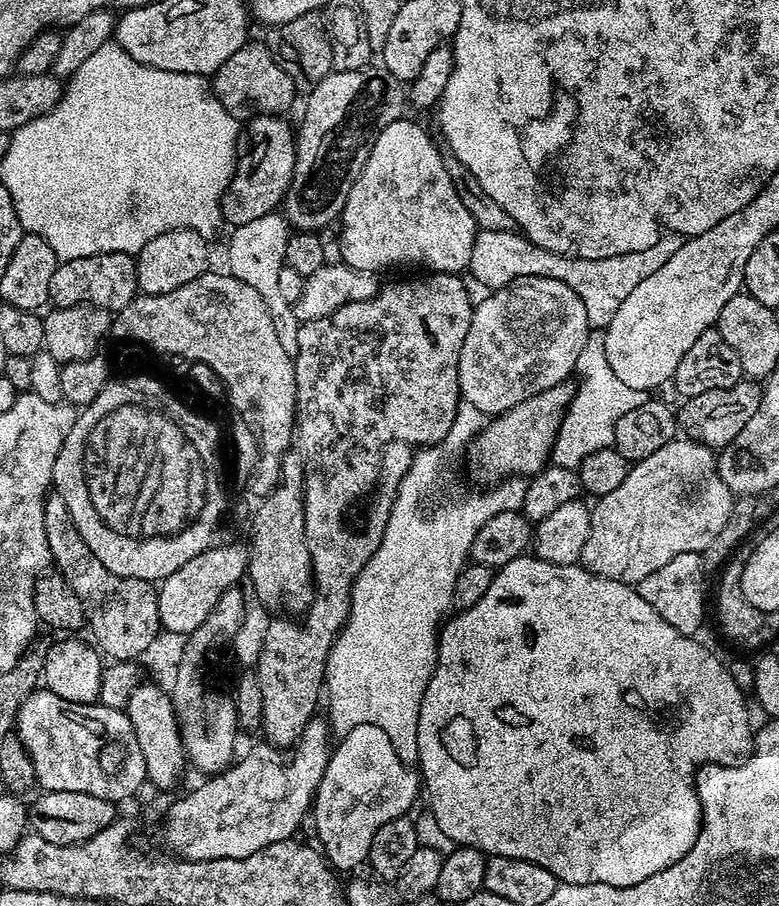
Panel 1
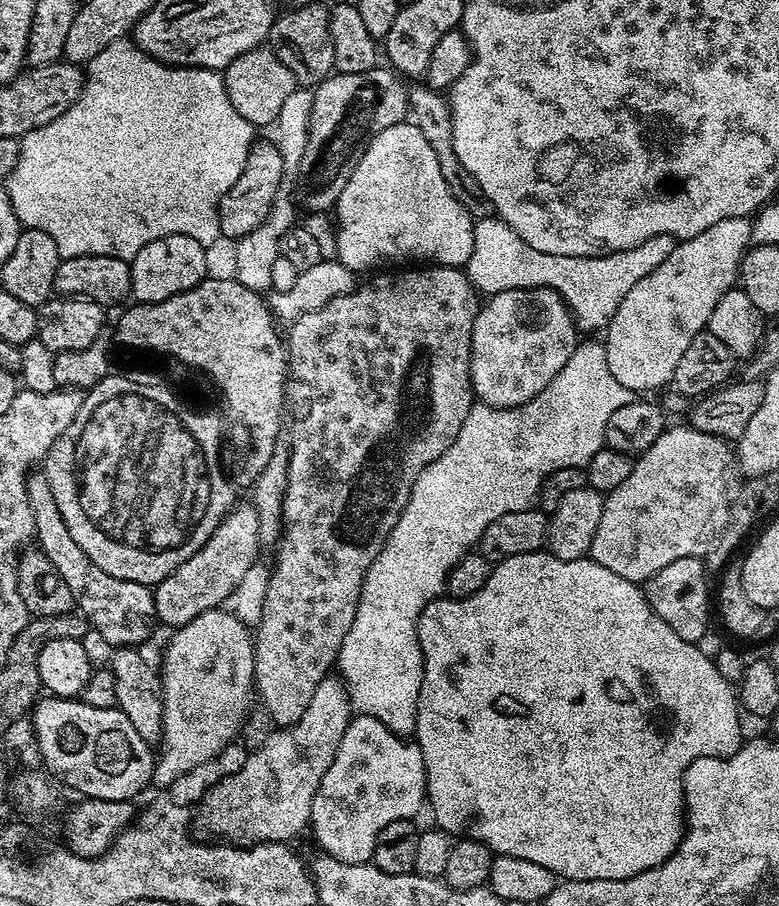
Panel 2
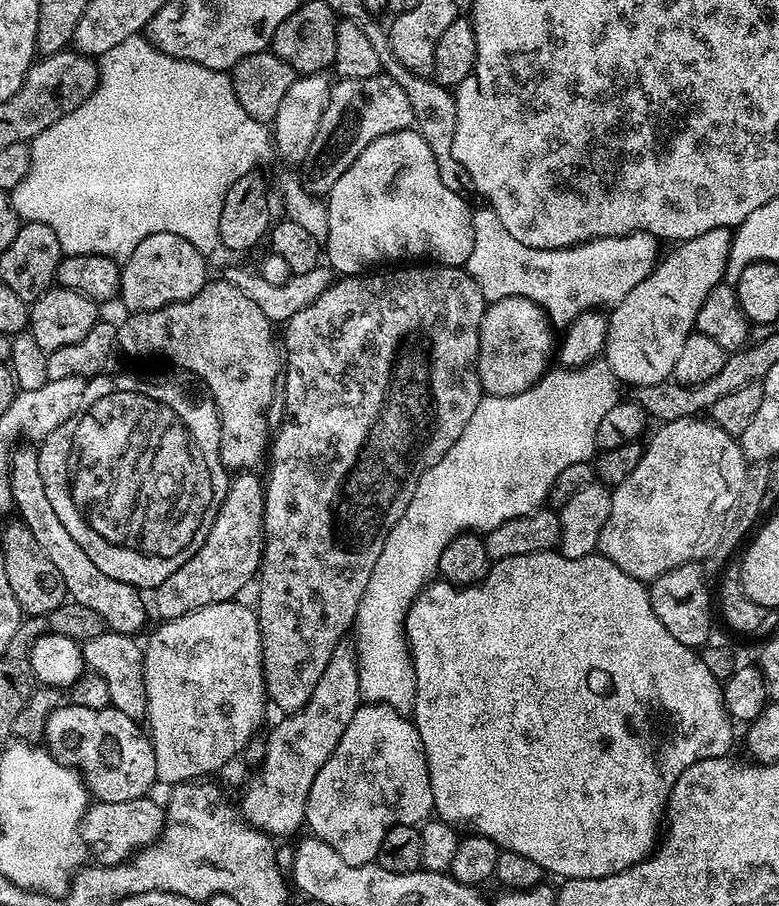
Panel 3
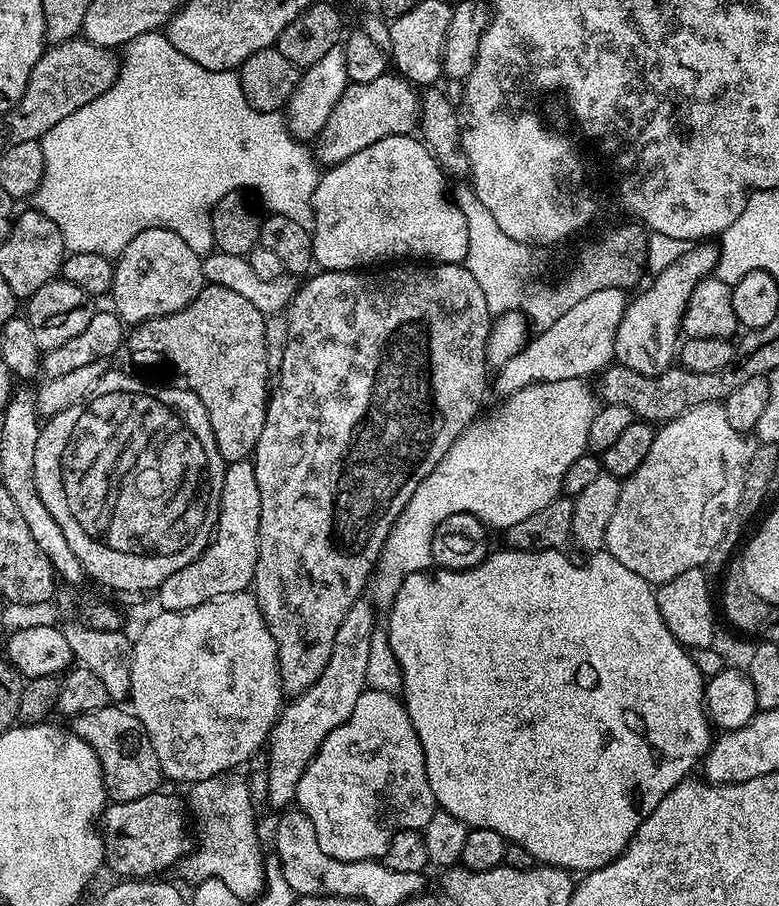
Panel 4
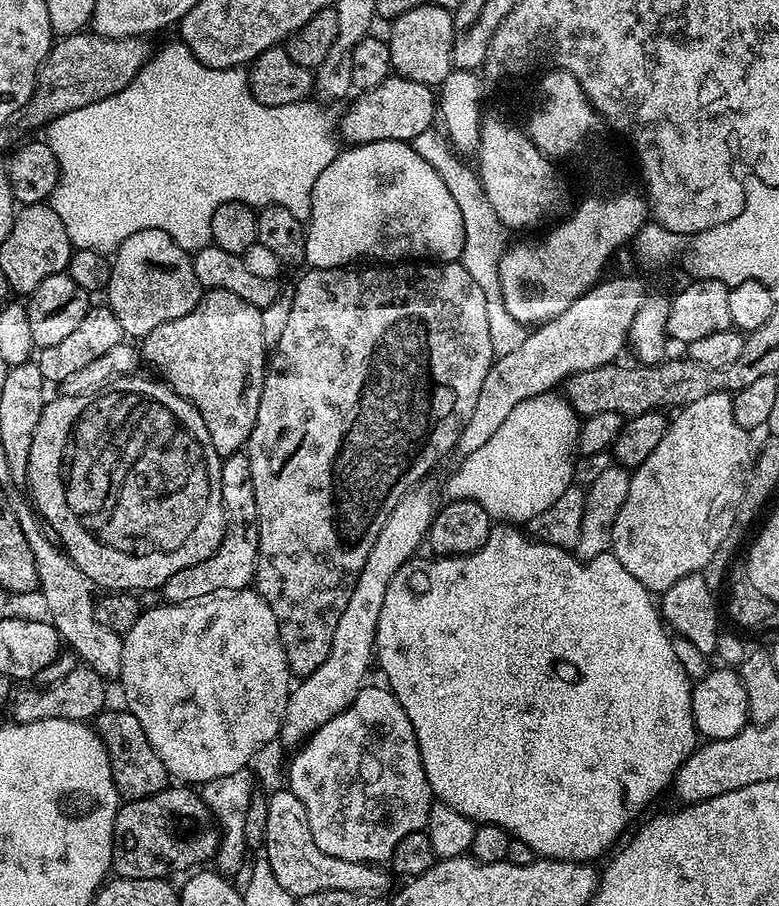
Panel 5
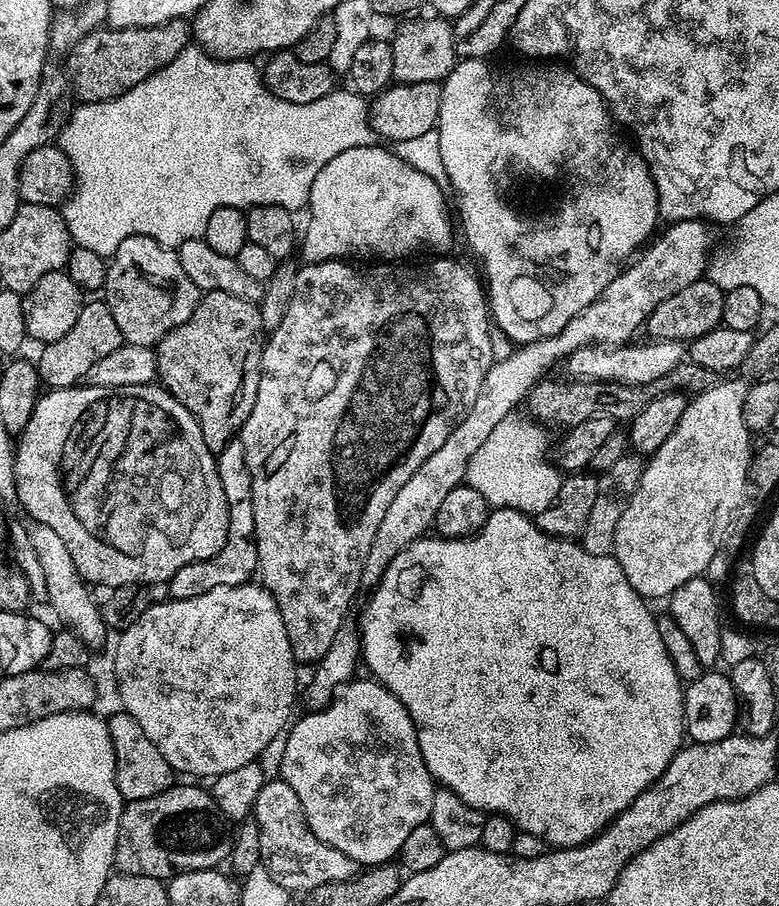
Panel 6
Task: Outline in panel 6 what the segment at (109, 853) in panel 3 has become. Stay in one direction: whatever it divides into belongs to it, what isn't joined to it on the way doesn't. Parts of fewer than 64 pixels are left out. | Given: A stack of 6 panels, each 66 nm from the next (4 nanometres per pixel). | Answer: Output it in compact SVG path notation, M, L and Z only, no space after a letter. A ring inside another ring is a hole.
M184 782L188 784L177 783L175 786L165 790L162 794L154 794L154 798L142 798L141 800L130 800L125 803L124 813L118 822L118 846L116 847L116 863L115 867L119 869L125 876L149 876L155 880L163 880L165 882L172 879L173 876L182 874L183 872L197 872L198 870L206 870L207 868L216 870L221 867L220 863L227 861L232 854L232 841L234 839L234 828L227 816L222 814L222 810L214 802L211 791L207 787L195 788L195 783Z

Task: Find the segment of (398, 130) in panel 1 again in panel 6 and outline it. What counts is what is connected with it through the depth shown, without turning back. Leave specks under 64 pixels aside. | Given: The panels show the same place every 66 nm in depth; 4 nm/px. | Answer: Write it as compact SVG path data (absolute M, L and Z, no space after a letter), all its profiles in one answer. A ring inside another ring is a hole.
M369 146L342 150L314 178L310 198L306 205L308 229L302 232L302 252L307 263L323 260L348 260L349 258L375 258L380 262L396 262L408 258L411 252L448 254L452 248L454 220L448 217L450 204L444 201L445 189L440 188L422 170L414 170L395 151Z

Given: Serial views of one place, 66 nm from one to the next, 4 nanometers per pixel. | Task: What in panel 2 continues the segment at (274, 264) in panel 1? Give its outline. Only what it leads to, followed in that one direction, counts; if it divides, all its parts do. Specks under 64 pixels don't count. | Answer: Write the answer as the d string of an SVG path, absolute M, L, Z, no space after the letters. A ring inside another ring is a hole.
M298 86L290 94L290 98L286 98L285 105L282 106L282 110L278 110L278 118L274 125L274 143L276 149L282 154L283 164L283 178L278 184L278 190L275 191L274 201L271 202L270 212L263 220L262 226L256 227L246 234L235 243L234 252L234 278L239 281L240 284L246 286L247 289L254 289L258 293L265 293L272 287L271 273L274 268L274 262L280 256L280 244L282 238L289 231L289 229L295 227L298 222L298 216L296 220L296 208L298 209L298 202L296 199L296 180L300 177L300 163L302 158L306 158L306 142L310 142L310 118L312 117L312 92L307 87Z

